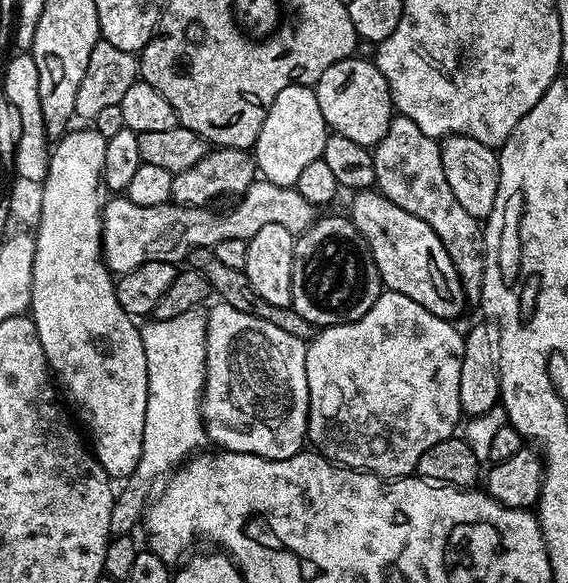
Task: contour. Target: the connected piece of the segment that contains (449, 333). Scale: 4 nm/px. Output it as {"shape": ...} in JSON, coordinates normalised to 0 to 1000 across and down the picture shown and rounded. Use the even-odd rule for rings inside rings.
{"shape":[[[680,496],[662,513],[655,533],[620,554],[604,557],[576,557],[562,563],[553,576],[544,580],[539,593],[539,642],[542,643],[542,726],[539,748],[544,762],[558,775],[590,798],[607,798],[611,804],[636,804],[639,811],[660,811],[674,822],[706,822],[724,816],[739,794],[739,780],[754,774],[754,767],[768,767],[782,753],[801,748],[806,720],[815,720],[817,710],[810,698],[810,623],[817,616],[817,578],[799,566],[801,559],[780,544],[761,540],[739,520],[718,513],[718,506],[704,506],[697,499]]]}

